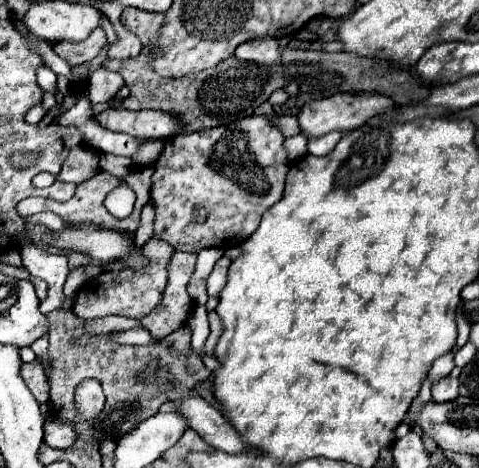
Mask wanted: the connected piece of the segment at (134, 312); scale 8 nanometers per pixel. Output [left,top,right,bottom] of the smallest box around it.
[73,237,173,319]

